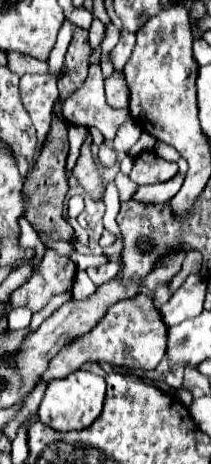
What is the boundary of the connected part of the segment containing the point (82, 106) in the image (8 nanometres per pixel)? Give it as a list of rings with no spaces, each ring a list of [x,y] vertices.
[[[90,64],[88,78],[62,100],[62,116],[74,126],[96,127],[104,138],[112,141],[118,126],[130,116],[128,110],[114,110],[104,98],[104,78],[100,64]]]

